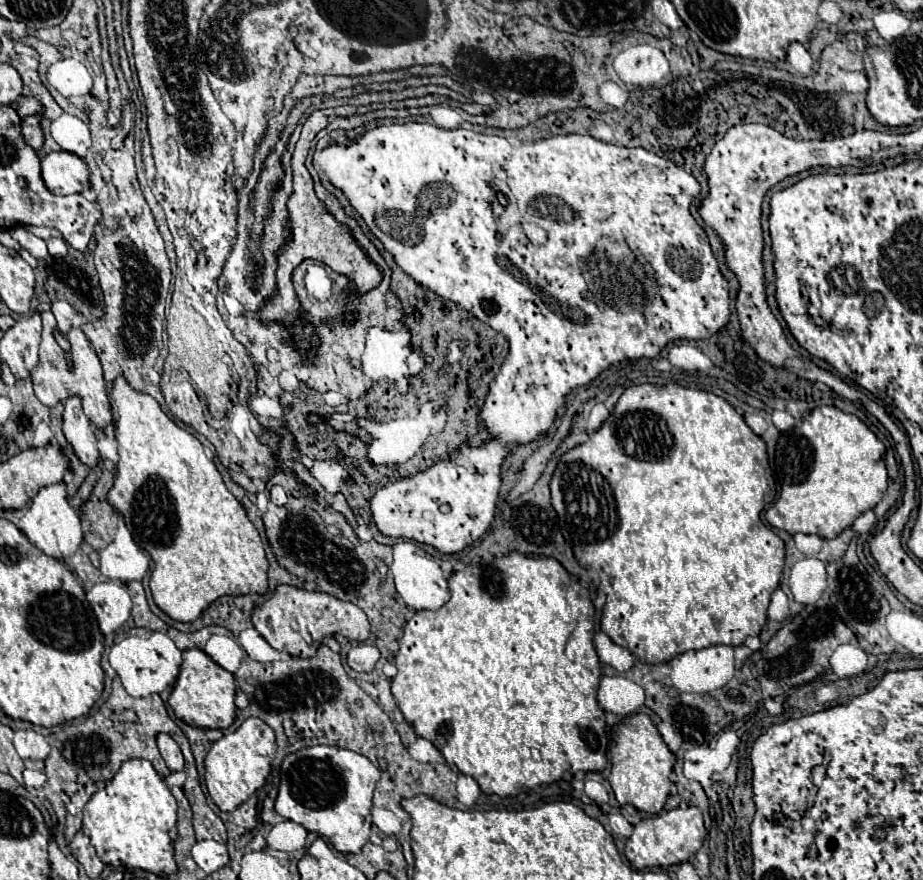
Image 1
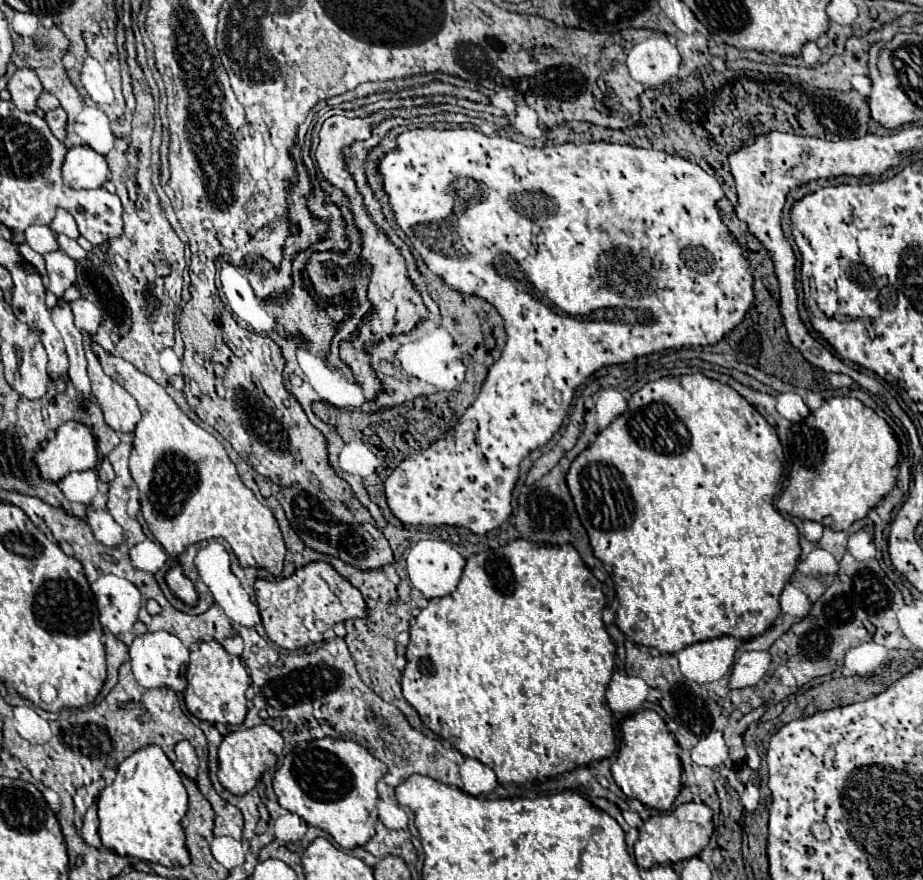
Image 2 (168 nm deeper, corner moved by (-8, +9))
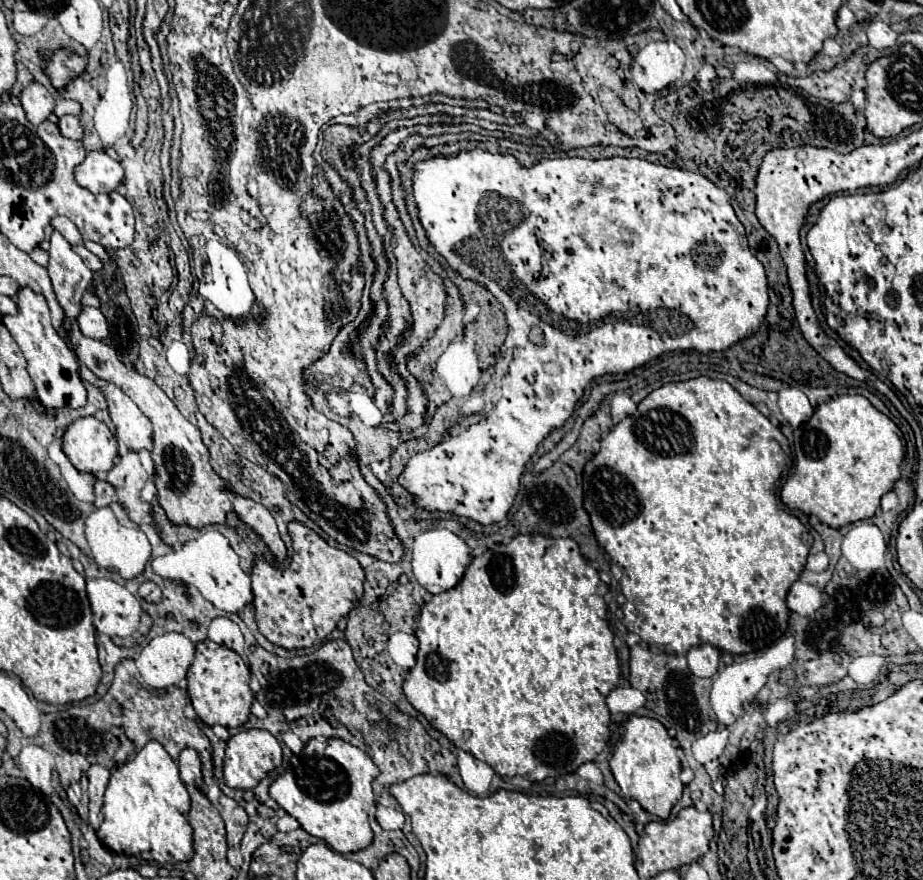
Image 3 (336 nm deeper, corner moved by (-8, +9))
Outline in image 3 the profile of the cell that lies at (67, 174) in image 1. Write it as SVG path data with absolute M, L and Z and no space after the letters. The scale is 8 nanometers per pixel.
M103 150L87 152L85 160L75 168L75 180L93 194L107 194L121 184L123 168Z

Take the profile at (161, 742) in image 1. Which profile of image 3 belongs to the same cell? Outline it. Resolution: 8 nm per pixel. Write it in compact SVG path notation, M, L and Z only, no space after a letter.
M185 748L179 754L177 760L179 772L181 772L181 780L185 784L193 784L193 786L203 786L203 778L201 778L201 760L199 754L193 748Z

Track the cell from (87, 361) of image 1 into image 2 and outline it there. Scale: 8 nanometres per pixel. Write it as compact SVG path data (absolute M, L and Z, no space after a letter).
M83 332L83 342L87 352L87 362L89 362L87 370L89 370L91 390L105 414L105 422L119 434L133 434L137 422L141 420L141 412L135 398L103 372L97 356L89 352L91 336L87 332Z

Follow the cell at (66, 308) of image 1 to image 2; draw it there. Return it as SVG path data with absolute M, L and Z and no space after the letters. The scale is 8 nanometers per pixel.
M85 298L73 302L71 308L73 308L73 314L75 314L75 326L93 336L97 332L97 328L101 326L101 322L103 322L101 310Z

